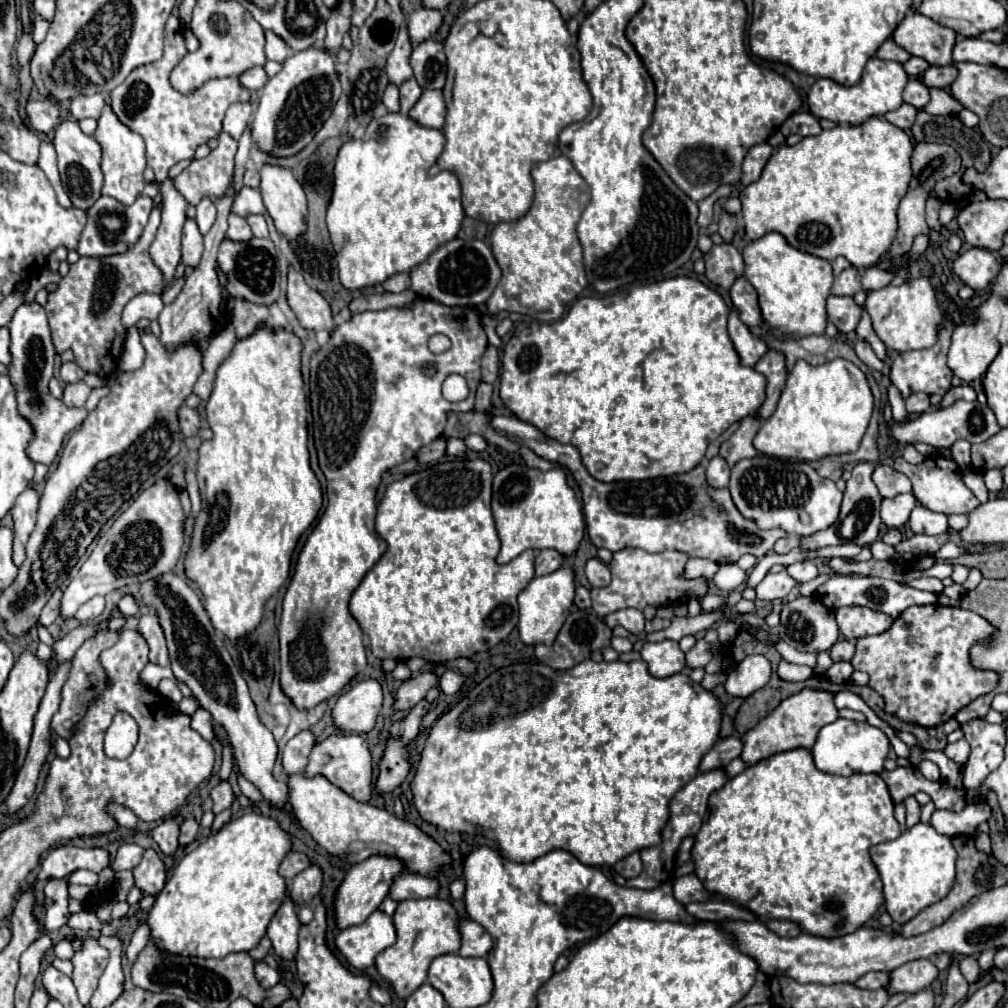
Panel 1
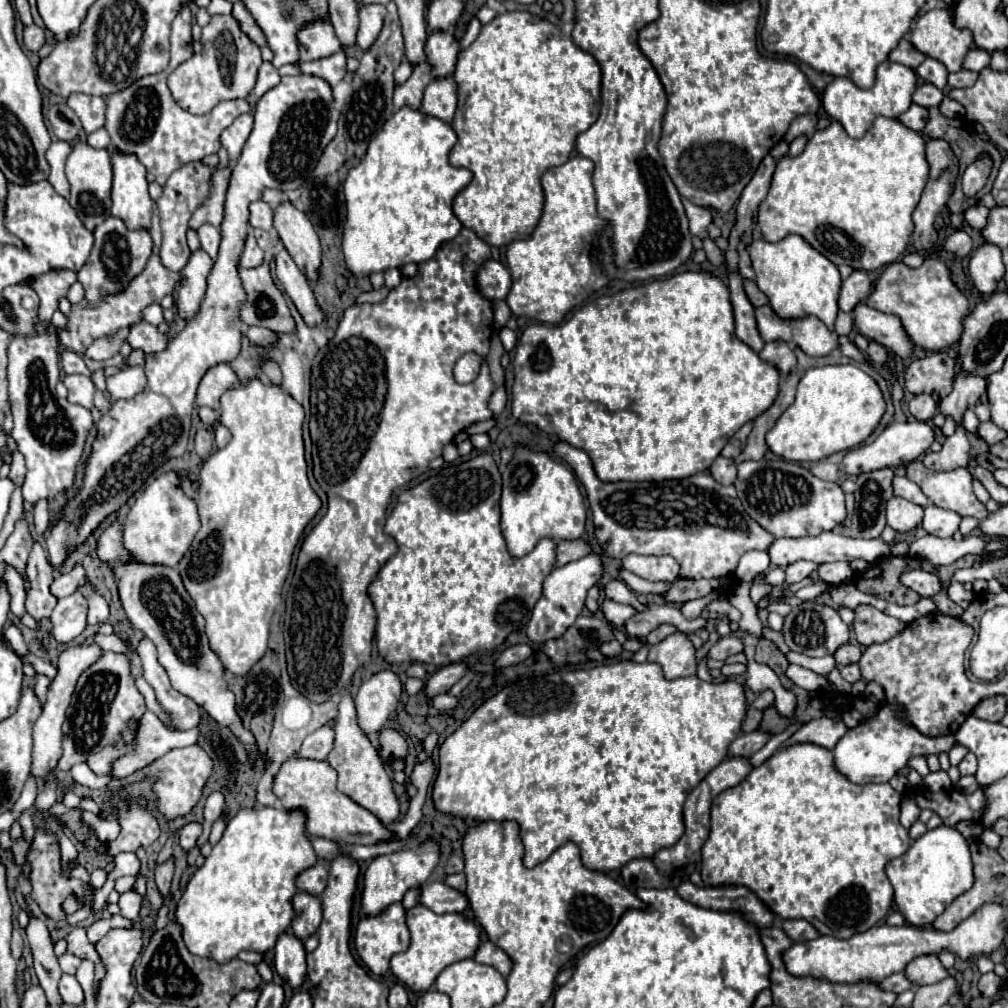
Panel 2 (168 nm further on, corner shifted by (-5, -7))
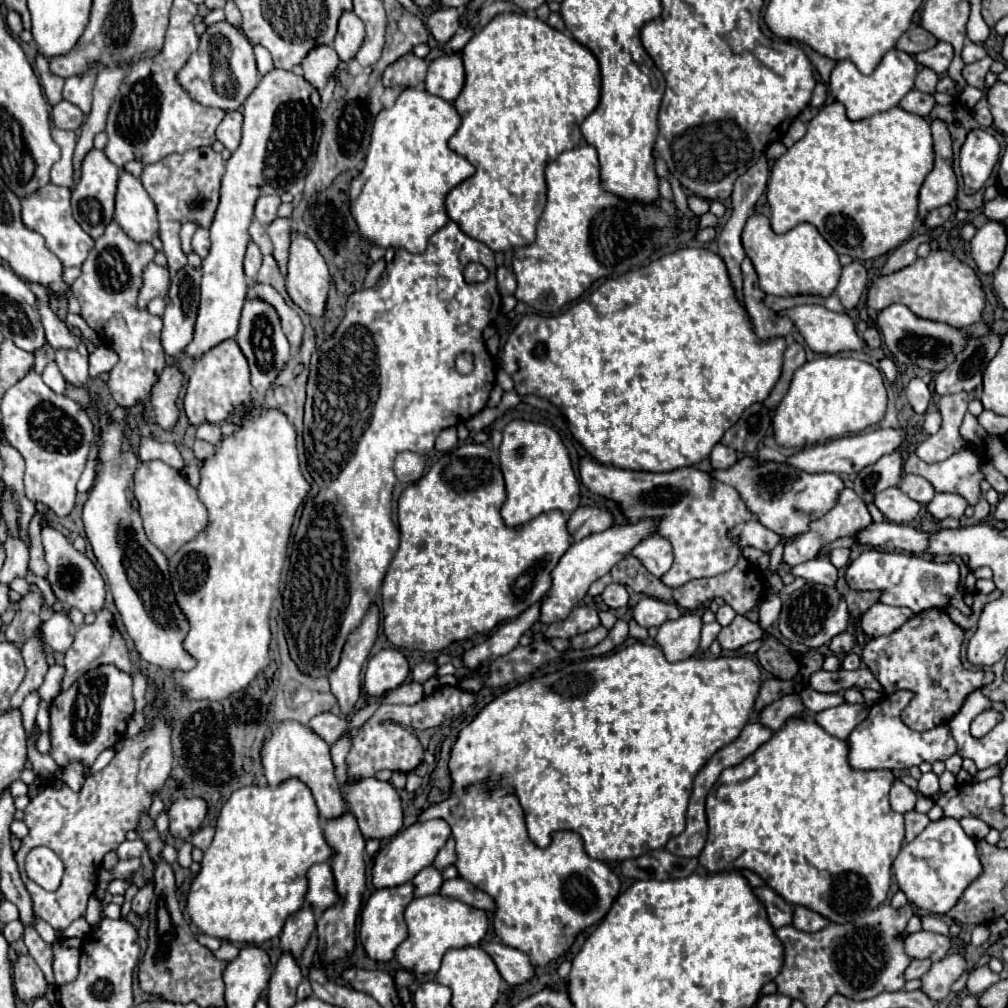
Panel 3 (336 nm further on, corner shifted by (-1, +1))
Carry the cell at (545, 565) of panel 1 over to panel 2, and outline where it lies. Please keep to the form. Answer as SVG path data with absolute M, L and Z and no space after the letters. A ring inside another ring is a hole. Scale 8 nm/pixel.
M583 540L557 542L555 552L557 552L557 562L555 562L555 566L561 568L561 566L565 566L565 564L569 564L569 562L575 562L575 560L587 556L587 554L589 554L589 544L583 542Z

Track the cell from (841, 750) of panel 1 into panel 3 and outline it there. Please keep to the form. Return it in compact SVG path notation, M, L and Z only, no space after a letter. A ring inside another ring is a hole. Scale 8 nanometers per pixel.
M897 690L895 694L885 696L877 706L881 710L881 714L879 712L871 714L851 732L851 736L849 736L851 768L855 768L855 770L873 770L873 768L875 770L881 770L881 768L905 770L911 766L919 766L921 762L931 762L931 764L937 760L945 762L949 756L953 756L957 752L955 740L945 724L935 726L925 732L915 732L901 722L899 714L911 702L911 698L913 698L913 694L909 690Z

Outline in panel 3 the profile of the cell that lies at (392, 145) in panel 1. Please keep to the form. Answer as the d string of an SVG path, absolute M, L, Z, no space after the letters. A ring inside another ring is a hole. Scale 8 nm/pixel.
M405 88L395 100L393 108L381 110L373 124L371 146L365 158L365 168L351 182L351 214L361 230L361 234L383 248L403 248L407 252L425 252L427 238L447 224L445 196L475 174L475 166L463 156L455 154L447 142L457 132L461 124L459 112L455 112L453 102L447 102L435 94L421 88Z

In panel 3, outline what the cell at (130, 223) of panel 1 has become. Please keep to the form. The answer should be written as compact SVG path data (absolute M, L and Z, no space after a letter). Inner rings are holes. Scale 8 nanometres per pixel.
M111 222L107 226L105 234L95 240L93 250L89 252L85 264L81 266L81 270L83 270L81 276L71 286L73 296L81 304L81 316L83 316L83 320L97 332L97 336L101 338L101 342L105 346L113 348L119 354L119 362L109 372L111 378L107 382L109 388L111 388L111 394L113 394L113 398L115 398L115 402L119 406L135 406L135 404L143 402L151 394L151 388L153 388L153 384L157 380L157 374L165 368L165 354L163 354L163 348L161 348L161 342L159 342L159 334L161 334L163 322L161 322L159 316L153 316L147 310L137 308L137 304L135 304L137 294L139 294L139 288L143 286L143 268L149 262L153 262L153 258L155 258L155 248L151 244L133 242L119 228L119 224Z

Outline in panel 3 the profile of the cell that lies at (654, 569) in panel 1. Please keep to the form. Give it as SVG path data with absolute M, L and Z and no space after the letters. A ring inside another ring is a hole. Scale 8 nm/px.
M653 534L651 538L647 538L639 546L635 546L631 554L637 556L647 566L647 570L651 574L655 574L657 578L661 578L673 564L671 542L659 534Z

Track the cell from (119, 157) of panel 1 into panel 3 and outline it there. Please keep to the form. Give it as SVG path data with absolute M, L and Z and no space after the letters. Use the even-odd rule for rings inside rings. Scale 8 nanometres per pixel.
M121 170L121 178L117 186L113 220L135 242L151 242L159 232L153 200L149 198L139 178L131 176L125 170Z

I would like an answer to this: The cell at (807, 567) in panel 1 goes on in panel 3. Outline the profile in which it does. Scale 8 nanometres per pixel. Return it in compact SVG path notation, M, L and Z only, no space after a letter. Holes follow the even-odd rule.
M835 548L835 550L831 552L829 560L831 560L831 564L833 564L833 566L843 568L843 566L847 566L847 562L849 562L849 554L851 554L851 550L849 550L849 548Z

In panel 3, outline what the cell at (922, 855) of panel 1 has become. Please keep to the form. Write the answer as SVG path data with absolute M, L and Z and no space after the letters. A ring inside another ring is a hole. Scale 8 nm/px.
M941 818L931 822L913 842L905 844L893 862L899 888L917 906L935 914L947 914L961 898L965 888L983 872L977 856L977 846L965 834L955 818Z

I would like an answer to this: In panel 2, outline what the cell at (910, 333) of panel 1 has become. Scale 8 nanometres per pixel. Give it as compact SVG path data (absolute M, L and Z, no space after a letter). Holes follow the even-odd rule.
M927 258L919 268L907 268L903 262L893 262L881 274L875 292L867 298L867 306L895 314L901 318L901 324L915 344L921 350L943 350L953 346L963 330L963 316L969 312L967 298L955 288L949 268Z

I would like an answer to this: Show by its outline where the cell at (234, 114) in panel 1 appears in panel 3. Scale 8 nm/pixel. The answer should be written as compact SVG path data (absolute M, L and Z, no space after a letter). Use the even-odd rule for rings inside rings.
M227 112L215 132L217 140L231 152L237 150L237 146L241 142L241 122L243 122L241 112Z

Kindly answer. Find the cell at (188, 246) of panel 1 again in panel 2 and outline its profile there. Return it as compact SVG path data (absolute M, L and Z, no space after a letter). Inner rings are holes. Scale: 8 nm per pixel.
M197 248L187 266L181 270L181 284L177 290L177 310L179 318L189 320L197 314L201 300L205 298L207 292L207 276L213 268L213 260L203 252L203 248Z

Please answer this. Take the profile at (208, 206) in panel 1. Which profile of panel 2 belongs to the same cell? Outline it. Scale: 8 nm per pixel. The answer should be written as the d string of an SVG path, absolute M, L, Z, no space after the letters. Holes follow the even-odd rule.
M203 224L197 232L199 232L201 248L215 260L219 252L219 244L221 244L221 228L213 224Z

